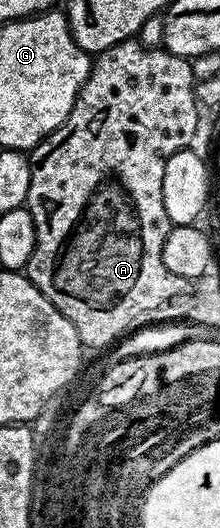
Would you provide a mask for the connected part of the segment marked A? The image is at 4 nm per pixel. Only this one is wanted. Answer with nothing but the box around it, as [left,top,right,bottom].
[25,40,201,350]

